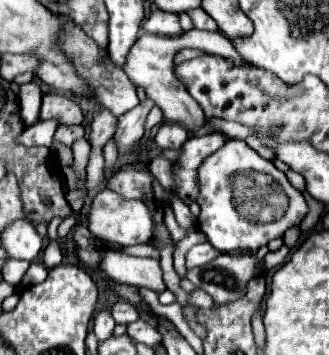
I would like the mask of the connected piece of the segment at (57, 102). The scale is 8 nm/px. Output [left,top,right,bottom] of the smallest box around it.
[41,92,83,124]

